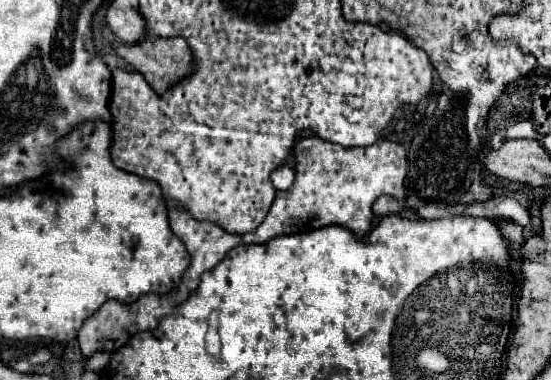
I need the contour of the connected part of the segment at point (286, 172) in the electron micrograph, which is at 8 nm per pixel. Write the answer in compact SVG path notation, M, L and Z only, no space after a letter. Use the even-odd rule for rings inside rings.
M287 165L271 171L271 183L273 183L275 189L289 189L293 185L293 179L295 179L295 173Z

